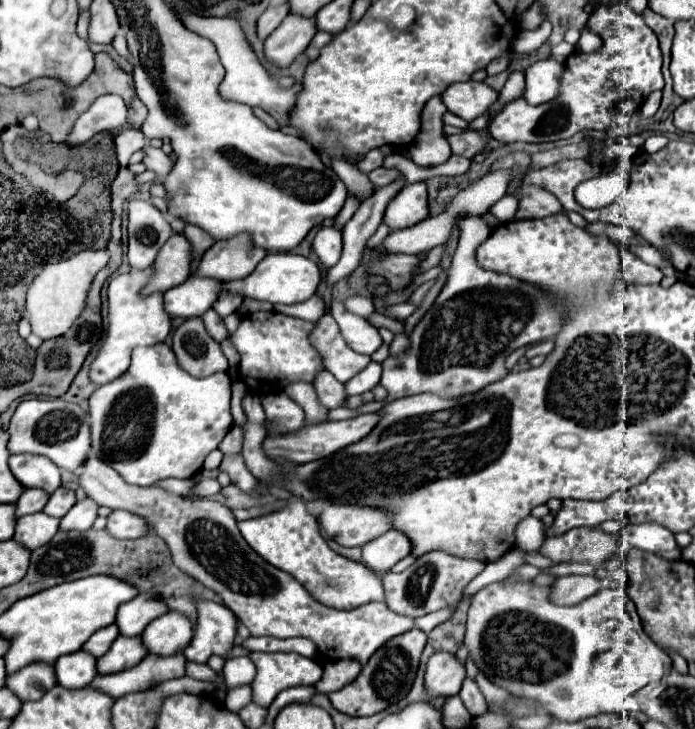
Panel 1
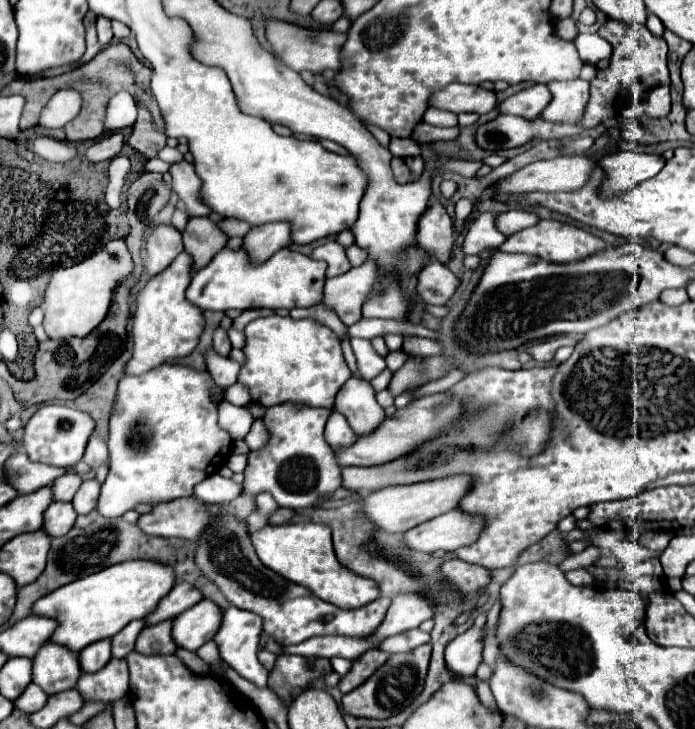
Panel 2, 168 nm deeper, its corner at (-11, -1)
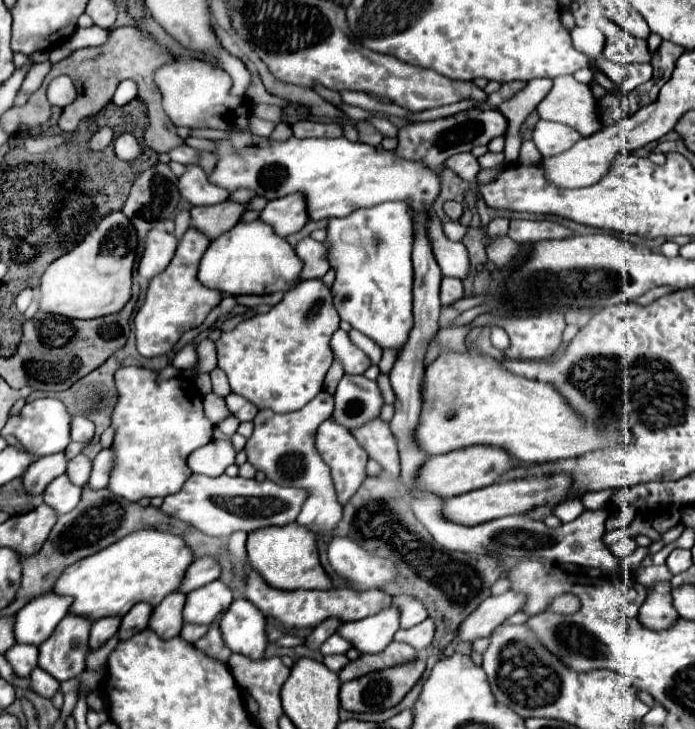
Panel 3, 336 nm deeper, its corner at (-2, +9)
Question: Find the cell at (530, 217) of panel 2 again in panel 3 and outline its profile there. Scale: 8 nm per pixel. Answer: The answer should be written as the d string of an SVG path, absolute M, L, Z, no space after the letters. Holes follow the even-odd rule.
M493 219L491 223L489 223L489 227L487 227L487 235L489 235L489 239L495 239L495 237L501 237L501 235L505 235L507 233L507 227L509 227L509 221L507 219Z

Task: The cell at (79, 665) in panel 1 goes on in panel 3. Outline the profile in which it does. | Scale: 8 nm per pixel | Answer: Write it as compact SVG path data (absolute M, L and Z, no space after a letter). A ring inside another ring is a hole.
M105 617L103 621L95 621L91 627L91 639L89 639L91 649L101 647L109 637L113 637L121 625L121 619L123 617Z

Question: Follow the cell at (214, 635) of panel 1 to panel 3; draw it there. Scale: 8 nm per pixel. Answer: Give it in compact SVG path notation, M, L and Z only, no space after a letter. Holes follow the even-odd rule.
M233 601L227 613L221 617L221 633L233 653L241 653L251 659L261 659L267 649L265 617L255 609L251 601Z

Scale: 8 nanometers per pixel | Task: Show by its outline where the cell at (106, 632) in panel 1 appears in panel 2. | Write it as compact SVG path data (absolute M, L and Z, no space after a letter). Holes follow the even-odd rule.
M132 621L120 633L116 633L110 639L112 641L112 657L124 659L134 649L134 641L136 641L138 633L142 631L142 627L144 627L144 621Z

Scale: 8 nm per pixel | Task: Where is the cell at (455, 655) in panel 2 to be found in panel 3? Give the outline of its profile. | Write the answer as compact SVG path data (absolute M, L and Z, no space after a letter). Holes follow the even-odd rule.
M509 589L509 591L501 593L501 595L495 595L495 597L485 599L485 601L479 605L479 609L477 609L475 613L471 613L471 615L461 623L461 627L459 627L459 637L461 637L463 641L473 641L473 639L477 639L477 637L489 637L491 631L493 631L495 627L499 627L507 617L511 617L511 615L515 615L517 611L523 609L525 599L527 599L527 597L523 597L523 593L515 593L513 589Z

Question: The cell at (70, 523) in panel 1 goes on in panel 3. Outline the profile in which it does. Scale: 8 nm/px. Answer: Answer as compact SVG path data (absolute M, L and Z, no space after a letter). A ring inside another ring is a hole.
M139 367L119 369L115 381L119 401L111 423L117 433L113 441L115 469L107 485L109 491L127 501L177 493L187 477L191 477L191 469L187 467L189 453L213 439L213 423L203 413L201 393L187 377L157 383L157 371Z

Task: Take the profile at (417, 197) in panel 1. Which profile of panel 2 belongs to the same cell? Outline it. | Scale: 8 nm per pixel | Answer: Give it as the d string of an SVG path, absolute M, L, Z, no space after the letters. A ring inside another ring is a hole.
M432 197L430 207L420 215L416 229L416 243L424 247L434 259L446 263L450 257L450 249L454 245L454 227L452 219L446 213L444 205Z

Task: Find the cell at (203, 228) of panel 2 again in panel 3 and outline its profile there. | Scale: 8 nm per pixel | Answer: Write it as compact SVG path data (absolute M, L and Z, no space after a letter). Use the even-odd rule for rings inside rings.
M223 201L211 207L193 207L191 225L203 231L209 239L217 239L219 235L227 233L235 223L241 221L247 207L249 207L247 203L237 201Z

